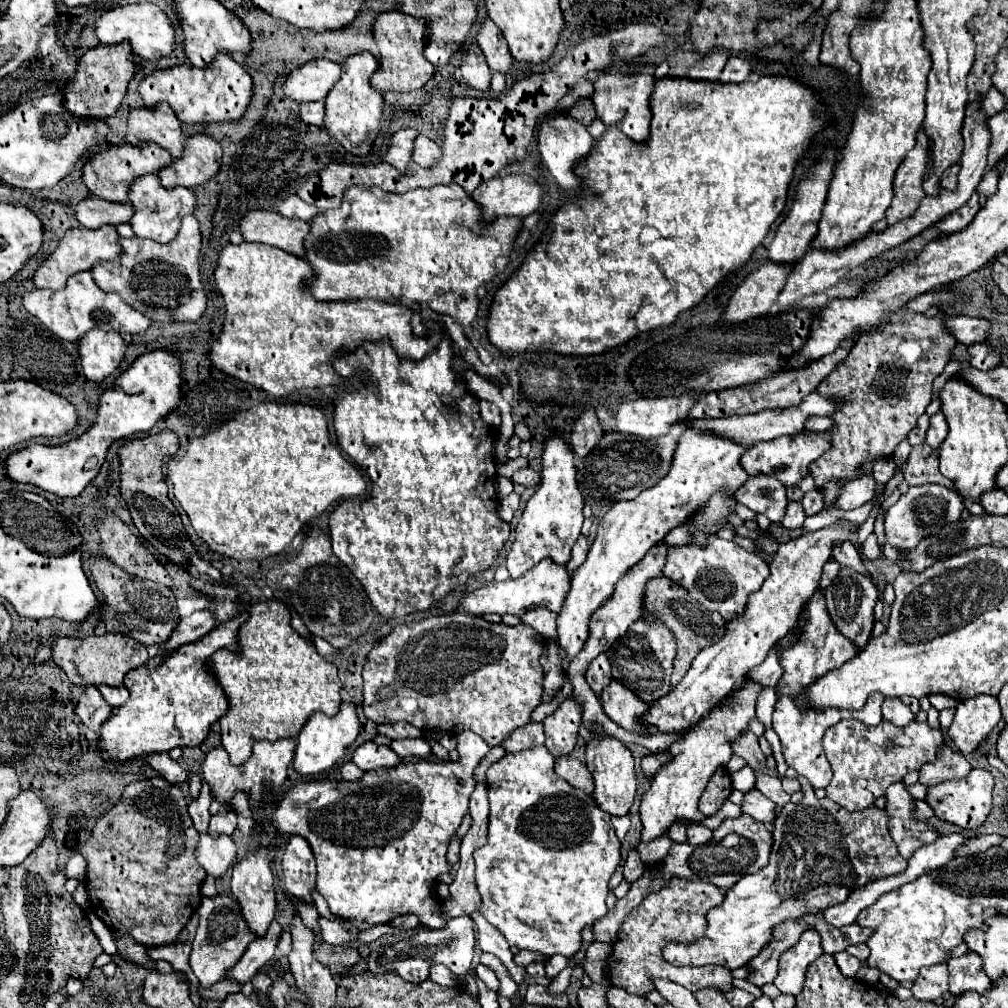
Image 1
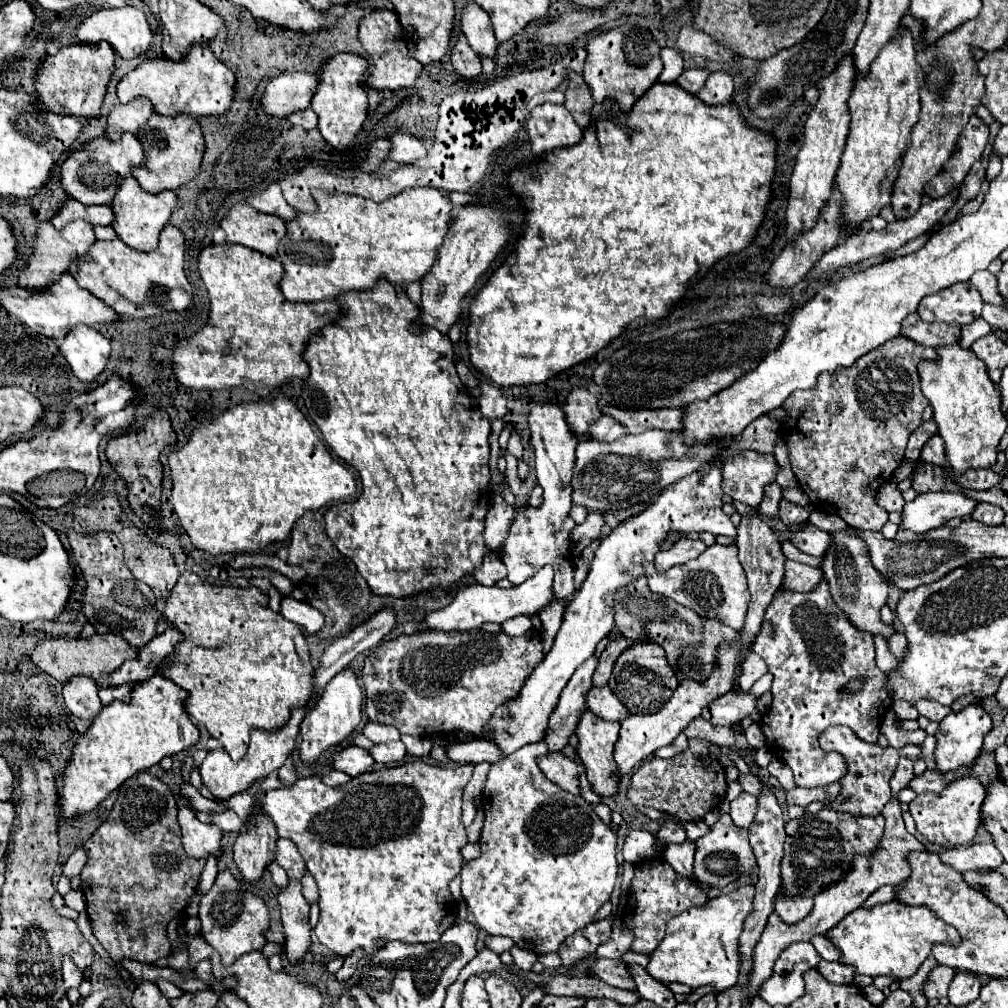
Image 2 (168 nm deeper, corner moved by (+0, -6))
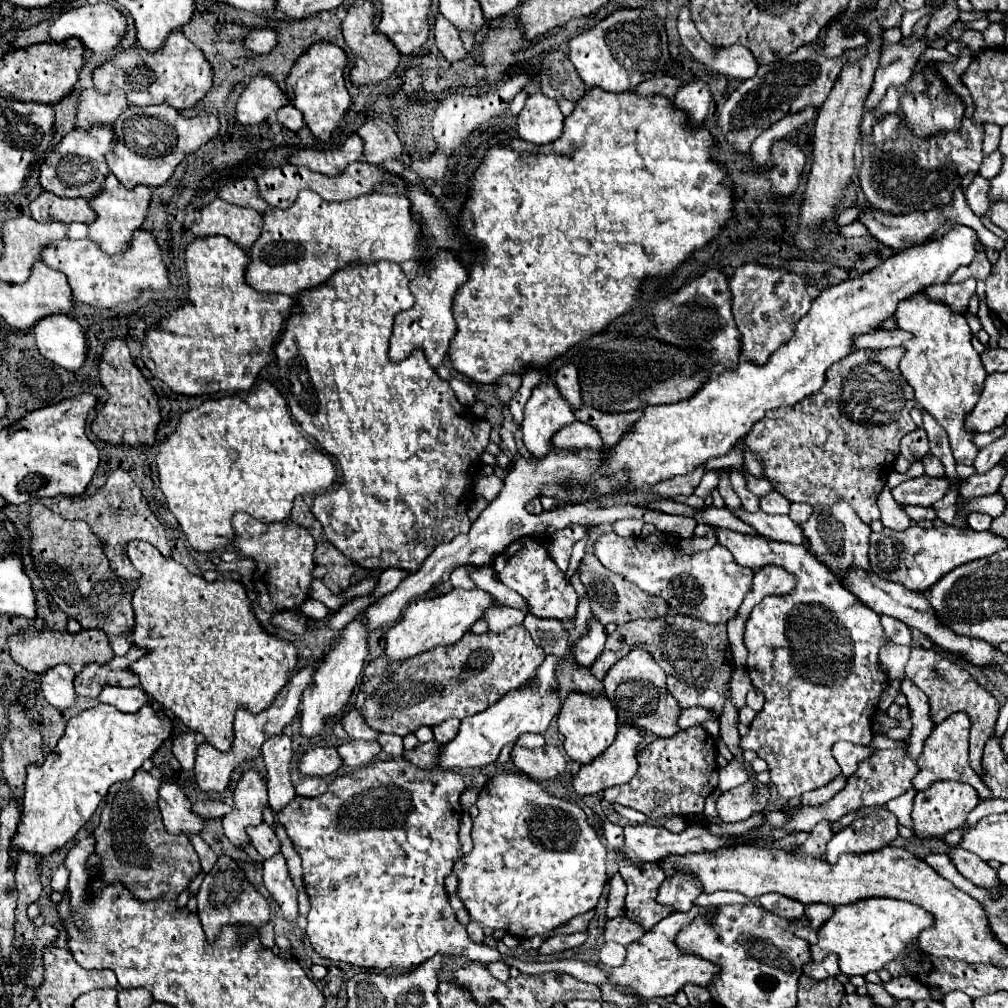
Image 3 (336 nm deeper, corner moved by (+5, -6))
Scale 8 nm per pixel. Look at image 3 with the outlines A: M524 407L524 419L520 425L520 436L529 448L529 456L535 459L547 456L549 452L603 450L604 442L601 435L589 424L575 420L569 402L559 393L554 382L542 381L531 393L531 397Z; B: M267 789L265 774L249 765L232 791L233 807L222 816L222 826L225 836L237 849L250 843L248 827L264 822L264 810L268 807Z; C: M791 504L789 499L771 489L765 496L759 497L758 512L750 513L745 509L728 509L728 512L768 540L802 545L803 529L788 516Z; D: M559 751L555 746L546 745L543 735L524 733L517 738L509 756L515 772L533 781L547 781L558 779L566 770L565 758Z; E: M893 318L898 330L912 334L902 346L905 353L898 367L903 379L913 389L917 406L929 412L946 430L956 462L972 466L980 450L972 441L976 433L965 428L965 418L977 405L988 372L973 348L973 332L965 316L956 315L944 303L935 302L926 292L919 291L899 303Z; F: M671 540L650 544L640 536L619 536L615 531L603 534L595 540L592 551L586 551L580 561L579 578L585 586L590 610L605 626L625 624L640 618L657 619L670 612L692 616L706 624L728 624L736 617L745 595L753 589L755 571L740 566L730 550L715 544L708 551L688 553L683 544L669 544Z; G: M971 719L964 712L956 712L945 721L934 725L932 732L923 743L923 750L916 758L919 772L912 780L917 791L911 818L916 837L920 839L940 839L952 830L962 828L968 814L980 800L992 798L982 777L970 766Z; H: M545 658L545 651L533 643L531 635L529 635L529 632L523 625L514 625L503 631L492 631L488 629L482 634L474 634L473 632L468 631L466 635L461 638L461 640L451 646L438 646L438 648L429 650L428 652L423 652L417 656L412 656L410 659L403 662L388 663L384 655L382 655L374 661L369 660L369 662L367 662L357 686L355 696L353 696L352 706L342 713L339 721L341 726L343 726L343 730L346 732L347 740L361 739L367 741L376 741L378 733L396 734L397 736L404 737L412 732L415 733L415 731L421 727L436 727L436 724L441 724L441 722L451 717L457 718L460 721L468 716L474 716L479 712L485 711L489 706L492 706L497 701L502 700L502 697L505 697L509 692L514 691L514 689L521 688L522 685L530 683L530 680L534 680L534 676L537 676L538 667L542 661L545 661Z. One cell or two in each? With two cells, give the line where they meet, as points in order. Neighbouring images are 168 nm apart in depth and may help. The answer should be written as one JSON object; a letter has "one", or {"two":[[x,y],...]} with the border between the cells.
{"A":{"two":[[574,420],[563,426],[551,438],[552,450]]},"B":"one","C":{"two":[[759,509],[770,514],[787,515]]},"D":{"two":[[516,745],[527,747],[545,745]]},"E":"one","F":{"two":[[592,551],[597,560],[610,571],[620,574],[645,591],[658,595],[671,611]]},"G":{"two":[[917,791],[924,790],[933,781],[965,781],[974,789],[980,799]]},"H":{"two":[[352,706],[364,721],[378,732]]}}

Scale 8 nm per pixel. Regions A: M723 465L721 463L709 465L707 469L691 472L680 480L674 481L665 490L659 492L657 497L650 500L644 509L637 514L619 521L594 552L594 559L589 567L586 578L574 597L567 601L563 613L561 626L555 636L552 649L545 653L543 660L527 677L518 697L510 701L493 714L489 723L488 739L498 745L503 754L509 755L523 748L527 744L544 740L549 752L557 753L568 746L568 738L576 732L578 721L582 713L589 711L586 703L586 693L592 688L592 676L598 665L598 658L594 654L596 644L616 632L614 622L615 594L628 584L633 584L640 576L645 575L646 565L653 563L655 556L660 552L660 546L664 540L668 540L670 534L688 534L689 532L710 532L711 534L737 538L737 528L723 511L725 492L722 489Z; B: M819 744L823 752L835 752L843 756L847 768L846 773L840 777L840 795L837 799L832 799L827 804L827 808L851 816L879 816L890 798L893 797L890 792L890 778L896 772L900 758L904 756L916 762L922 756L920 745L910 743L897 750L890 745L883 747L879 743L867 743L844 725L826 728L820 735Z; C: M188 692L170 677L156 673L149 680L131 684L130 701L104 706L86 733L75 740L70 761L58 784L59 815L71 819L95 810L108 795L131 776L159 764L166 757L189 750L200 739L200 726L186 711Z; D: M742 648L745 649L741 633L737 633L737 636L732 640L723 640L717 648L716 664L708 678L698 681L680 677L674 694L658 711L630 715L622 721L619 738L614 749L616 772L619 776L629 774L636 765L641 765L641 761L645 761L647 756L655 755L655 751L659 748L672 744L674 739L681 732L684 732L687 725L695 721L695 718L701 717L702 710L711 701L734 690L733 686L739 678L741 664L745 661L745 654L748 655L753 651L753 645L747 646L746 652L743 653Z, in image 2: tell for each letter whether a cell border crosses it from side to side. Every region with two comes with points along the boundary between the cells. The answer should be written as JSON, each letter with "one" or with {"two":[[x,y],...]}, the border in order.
{"A":{"two":[[592,655],[573,673],[561,690],[557,703],[549,714],[543,739]]},"B":"one","C":"one","D":"one"}

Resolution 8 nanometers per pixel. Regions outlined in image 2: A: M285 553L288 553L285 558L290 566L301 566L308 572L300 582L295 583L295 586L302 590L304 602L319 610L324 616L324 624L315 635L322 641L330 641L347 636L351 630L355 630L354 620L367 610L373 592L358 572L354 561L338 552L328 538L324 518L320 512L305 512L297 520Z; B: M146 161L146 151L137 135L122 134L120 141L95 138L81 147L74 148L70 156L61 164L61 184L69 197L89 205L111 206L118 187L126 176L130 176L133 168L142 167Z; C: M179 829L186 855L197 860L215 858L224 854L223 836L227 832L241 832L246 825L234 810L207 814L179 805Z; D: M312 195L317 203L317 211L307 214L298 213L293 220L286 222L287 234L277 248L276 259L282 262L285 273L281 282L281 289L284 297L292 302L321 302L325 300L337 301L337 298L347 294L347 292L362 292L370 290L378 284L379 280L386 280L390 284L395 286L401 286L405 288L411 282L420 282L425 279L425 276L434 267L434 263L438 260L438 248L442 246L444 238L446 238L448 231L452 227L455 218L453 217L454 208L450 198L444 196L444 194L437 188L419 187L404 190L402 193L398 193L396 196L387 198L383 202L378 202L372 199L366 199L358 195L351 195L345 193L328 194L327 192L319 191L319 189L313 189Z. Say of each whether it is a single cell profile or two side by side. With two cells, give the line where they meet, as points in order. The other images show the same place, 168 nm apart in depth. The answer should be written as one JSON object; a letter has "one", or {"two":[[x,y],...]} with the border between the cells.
{"A":"one","B":"one","C":{"two":[[197,812],[195,815],[201,821],[216,825],[223,833]]},"D":"one"}

